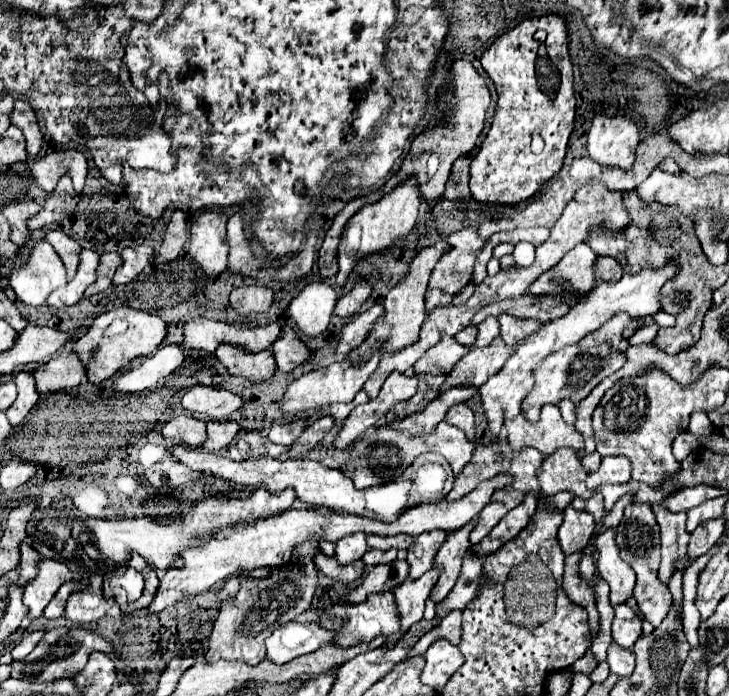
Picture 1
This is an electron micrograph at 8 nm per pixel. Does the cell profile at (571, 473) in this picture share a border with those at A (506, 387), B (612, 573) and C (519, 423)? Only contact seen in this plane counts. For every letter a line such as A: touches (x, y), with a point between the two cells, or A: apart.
A: apart
B: apart
C: touches (565, 447)

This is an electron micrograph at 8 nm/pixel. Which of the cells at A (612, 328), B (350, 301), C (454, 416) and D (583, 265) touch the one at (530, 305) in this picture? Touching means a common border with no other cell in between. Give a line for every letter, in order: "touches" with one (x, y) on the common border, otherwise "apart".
A: apart
B: apart
C: apart
D: touches (549, 297)

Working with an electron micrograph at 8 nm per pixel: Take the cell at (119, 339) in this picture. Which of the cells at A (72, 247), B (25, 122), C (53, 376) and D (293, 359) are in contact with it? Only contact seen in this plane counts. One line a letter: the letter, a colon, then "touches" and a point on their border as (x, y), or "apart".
A: apart
B: apart
C: touches (81, 361)
D: apart

